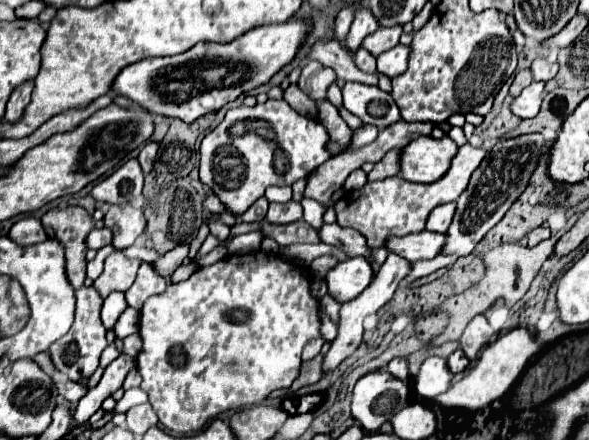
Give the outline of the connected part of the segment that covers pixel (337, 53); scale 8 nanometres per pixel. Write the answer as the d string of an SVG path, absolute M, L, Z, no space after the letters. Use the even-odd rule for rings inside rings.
M318 41L310 53L310 59L316 59L320 61L322 65L330 67L336 71L338 79L344 79L344 81L356 81L356 83L364 83L364 85L378 85L378 75L368 75L364 71L360 71L352 57L342 49L338 47L338 41Z

